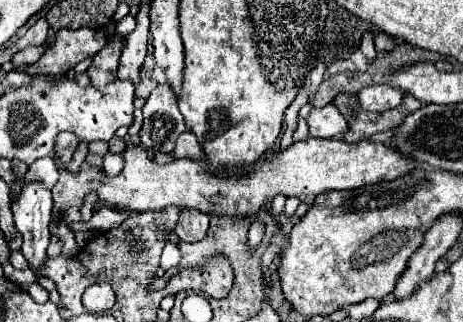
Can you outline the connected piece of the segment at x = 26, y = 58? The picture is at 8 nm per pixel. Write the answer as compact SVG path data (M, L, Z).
M41 46L25 48L19 52L19 64L35 64L43 52L45 52L45 48L41 48Z

